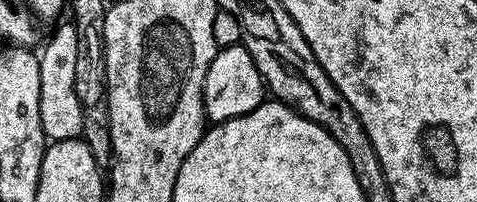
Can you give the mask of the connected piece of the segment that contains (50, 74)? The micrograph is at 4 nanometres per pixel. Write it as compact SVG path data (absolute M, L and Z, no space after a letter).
M66 23L66 25L58 24L56 26L57 34L50 39L45 45L45 50L40 50L39 60L41 66L39 67L39 119L43 119L43 131L45 132L46 138L50 142L54 141L76 141L81 136L83 131L83 107L79 107L79 95L75 95L75 59L79 59L79 35L77 34L77 26L72 23Z

